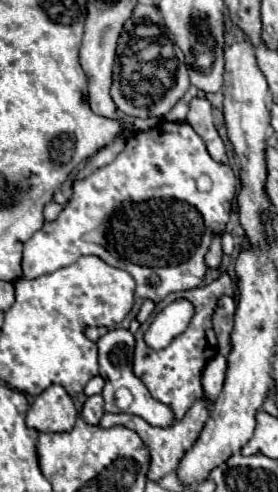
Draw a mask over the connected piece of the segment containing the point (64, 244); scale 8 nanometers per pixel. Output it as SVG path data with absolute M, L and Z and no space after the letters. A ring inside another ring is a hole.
M160 121L148 131L134 131L128 135L124 151L110 165L74 181L72 197L56 221L46 223L24 245L24 277L36 279L72 265L82 255L96 255L108 265L124 269L136 281L134 307L118 325L128 329L144 299L160 303L170 293L196 289L204 283L204 255L212 237L226 229L236 193L234 185L232 167L214 161L188 123ZM200 177L208 177L210 185L200 189ZM104 223L106 245L84 239L86 233Z

